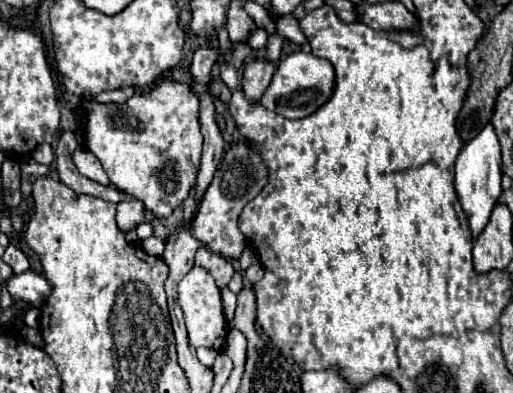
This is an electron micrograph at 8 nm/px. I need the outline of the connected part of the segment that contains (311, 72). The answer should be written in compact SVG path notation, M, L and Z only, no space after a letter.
M294 52L280 60L270 86L262 96L262 106L282 114L284 118L306 118L314 114L322 104L328 102L334 90L334 82L336 82L336 76L334 76L332 62L318 58L314 54Z

